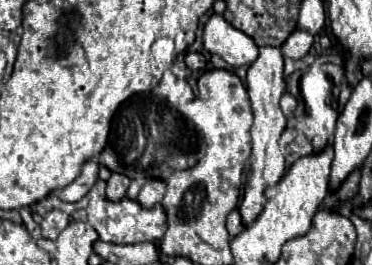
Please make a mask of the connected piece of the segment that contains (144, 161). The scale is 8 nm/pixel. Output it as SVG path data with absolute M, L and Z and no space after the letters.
M141 93L141 95L135 95L135 97L127 99L117 109L117 113L113 117L113 123L111 123L111 133L109 133L107 147L99 155L99 163L105 165L107 169L115 171L115 173L125 173L127 177L167 179L173 171L187 169L187 167L195 165L195 157L199 157L199 151L201 151L199 141L201 139L199 139L197 129L193 127L193 133L189 133L189 129L185 129L185 119L177 111L173 113L169 107L159 103L151 93Z

